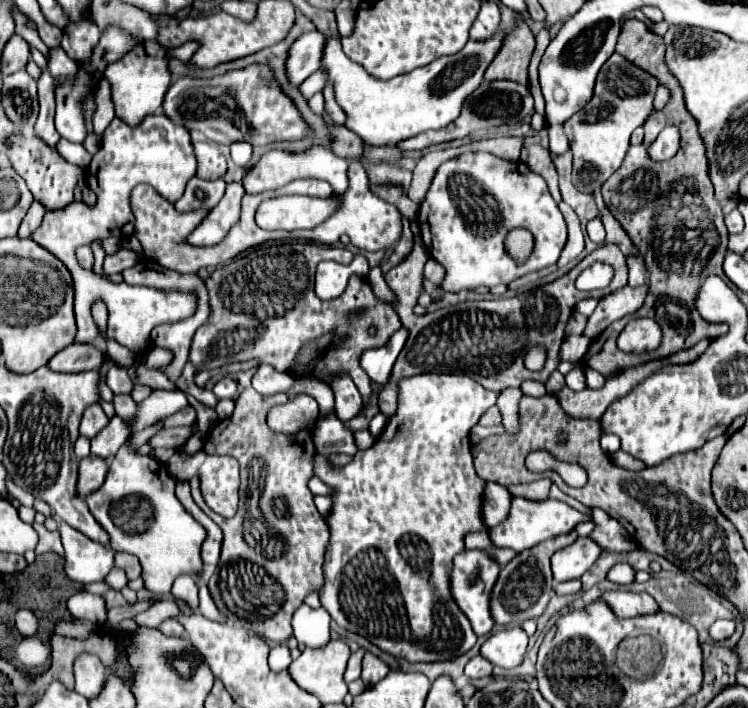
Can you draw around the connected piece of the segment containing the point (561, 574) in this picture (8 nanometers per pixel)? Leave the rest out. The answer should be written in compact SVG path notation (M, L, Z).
M579 537L551 557L553 575L557 581L579 579L603 553L605 549L591 537Z

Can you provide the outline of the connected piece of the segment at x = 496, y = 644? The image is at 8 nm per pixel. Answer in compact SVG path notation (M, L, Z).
M511 627L493 633L483 645L481 655L503 669L513 669L523 661L527 651L527 633L521 627Z

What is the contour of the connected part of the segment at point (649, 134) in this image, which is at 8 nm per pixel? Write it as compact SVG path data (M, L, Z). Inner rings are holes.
M625 19L617 53L635 63L637 67L649 71L659 79L661 85L671 89L671 99L661 113L649 115L645 123L645 139L643 145L631 147L623 165L603 183L603 199L613 217L625 227L633 243L639 247L639 253L645 257L649 269L649 293L645 305L635 313L635 317L651 317L663 327L663 343L657 351L645 355L629 355L617 347L617 337L625 329L627 319L619 319L611 323L601 339L593 343L587 353L589 365L601 369L605 377L615 377L627 367L635 367L639 363L651 359L665 359L671 353L681 349L689 349L697 345L703 335L709 333L707 321L699 315L695 307L695 295L701 283L699 271L723 271L725 251L727 251L727 227L724 223L721 203L715 199L711 189L711 179L707 177L707 157L703 139L699 139L699 127L695 117L687 111L683 103L683 89L671 71L667 71L667 63L663 59L665 47L663 37L655 35L643 21ZM667 125L681 127L681 151L663 163L651 161L647 157L647 147L657 139L657 135Z

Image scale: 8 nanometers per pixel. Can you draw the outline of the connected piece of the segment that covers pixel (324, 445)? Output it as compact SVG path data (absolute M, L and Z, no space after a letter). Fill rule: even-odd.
M333 415L315 423L313 437L315 437L315 447L317 451L321 451L321 455L333 455L333 453L355 455L359 451L353 433Z

